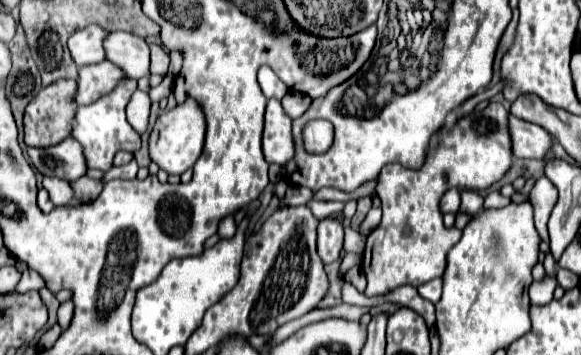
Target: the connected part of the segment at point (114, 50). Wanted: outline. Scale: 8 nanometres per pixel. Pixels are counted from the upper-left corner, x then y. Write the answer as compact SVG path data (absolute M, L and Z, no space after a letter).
M114 31L104 41L106 59L124 69L132 79L150 77L150 47L146 41L128 31Z

